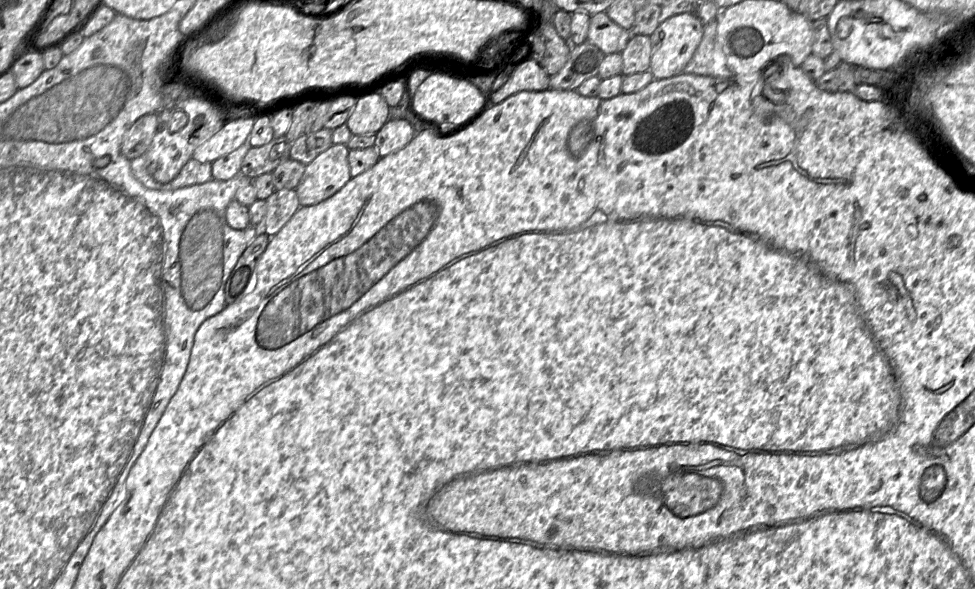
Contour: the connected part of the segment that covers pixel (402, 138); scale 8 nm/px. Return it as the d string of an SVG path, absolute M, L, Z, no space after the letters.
M405 119L388 120L376 133L374 147L380 157L385 157L407 146L416 133L411 123Z

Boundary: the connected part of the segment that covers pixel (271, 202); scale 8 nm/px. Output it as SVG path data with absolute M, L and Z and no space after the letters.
M276 190L266 199L266 204L261 231L270 237L277 234L300 208L295 190Z

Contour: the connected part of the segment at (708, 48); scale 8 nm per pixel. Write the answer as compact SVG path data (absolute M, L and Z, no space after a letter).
M716 20L704 26L701 42L685 66L683 73L720 78L733 76L727 69L718 48Z

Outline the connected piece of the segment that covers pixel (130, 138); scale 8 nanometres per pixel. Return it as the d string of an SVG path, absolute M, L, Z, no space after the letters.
M157 113L138 118L123 136L121 153L129 160L143 155L150 147L157 128Z

